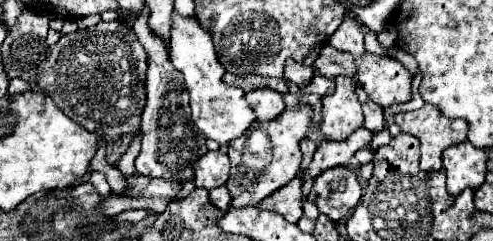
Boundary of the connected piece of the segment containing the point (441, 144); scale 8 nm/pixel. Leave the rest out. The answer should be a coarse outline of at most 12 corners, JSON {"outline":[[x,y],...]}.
{"outline":[[429,103],[397,113],[403,133],[421,141],[423,171],[443,167],[441,153],[467,139],[467,123]]}

